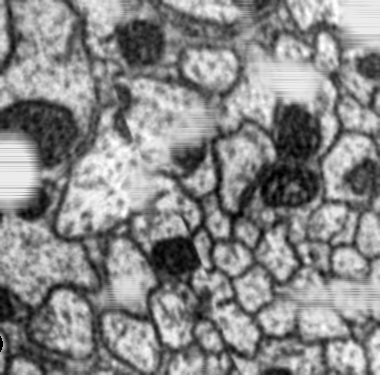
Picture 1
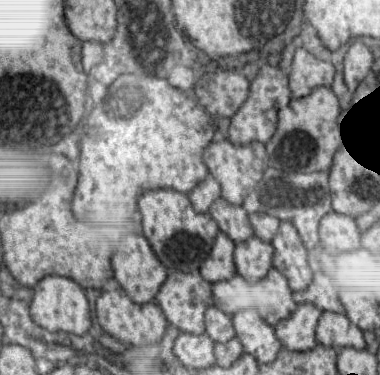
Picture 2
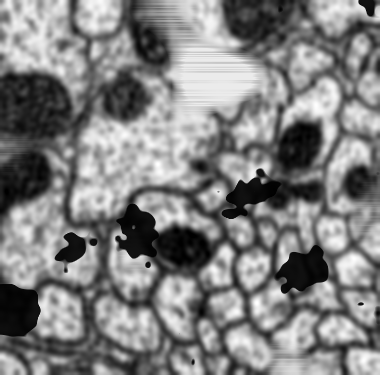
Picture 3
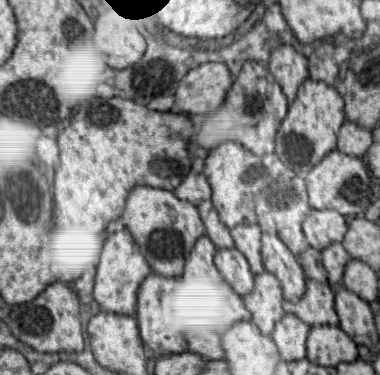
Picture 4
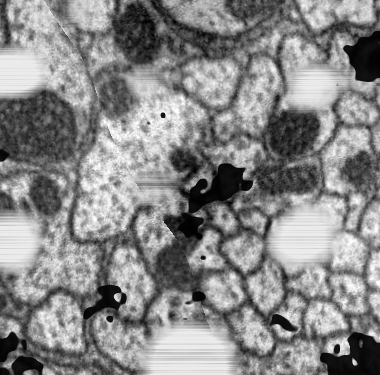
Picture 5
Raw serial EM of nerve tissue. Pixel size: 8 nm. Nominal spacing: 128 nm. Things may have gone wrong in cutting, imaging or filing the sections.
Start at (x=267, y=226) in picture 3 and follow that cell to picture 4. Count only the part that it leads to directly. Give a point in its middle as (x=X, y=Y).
(x=248, y=238)

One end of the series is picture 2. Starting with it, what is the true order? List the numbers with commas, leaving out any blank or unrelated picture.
2, 3, 5, 1, 4

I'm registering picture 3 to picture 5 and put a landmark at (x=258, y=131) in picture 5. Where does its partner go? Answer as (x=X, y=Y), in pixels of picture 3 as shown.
(x=266, y=142)

